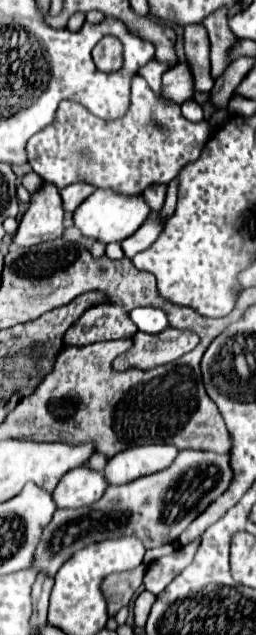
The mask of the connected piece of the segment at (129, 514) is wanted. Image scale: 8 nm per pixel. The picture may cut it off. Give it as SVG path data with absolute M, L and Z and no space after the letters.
M182 450L166 470L142 476L128 484L110 486L106 494L94 502L94 506L84 506L82 510L56 510L36 548L38 552L34 568L38 568L38 572L56 574L76 550L108 538L138 536L146 548L160 548L178 538L182 528L198 518L198 514L202 514L210 502L224 494L232 478L234 472L230 466L230 454Z

